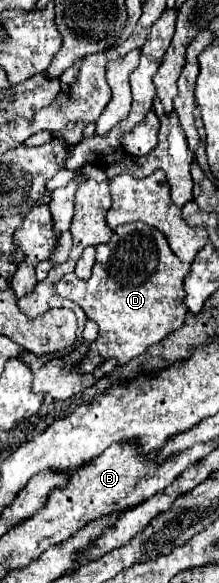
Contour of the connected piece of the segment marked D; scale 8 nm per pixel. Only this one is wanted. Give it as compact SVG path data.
M124 224L118 226L110 238L110 242L100 244L96 248L96 264L92 270L90 280L80 280L74 272L66 274L58 284L56 290L62 298L72 300L78 304L90 320L94 320L100 328L98 338L90 344L92 354L98 352L98 362L114 358L118 364L126 364L134 356L146 352L148 346L160 342L170 332L178 330L184 324L188 308L184 306L184 280L190 272L190 266L180 262L176 254L170 250L162 232L148 224Z

